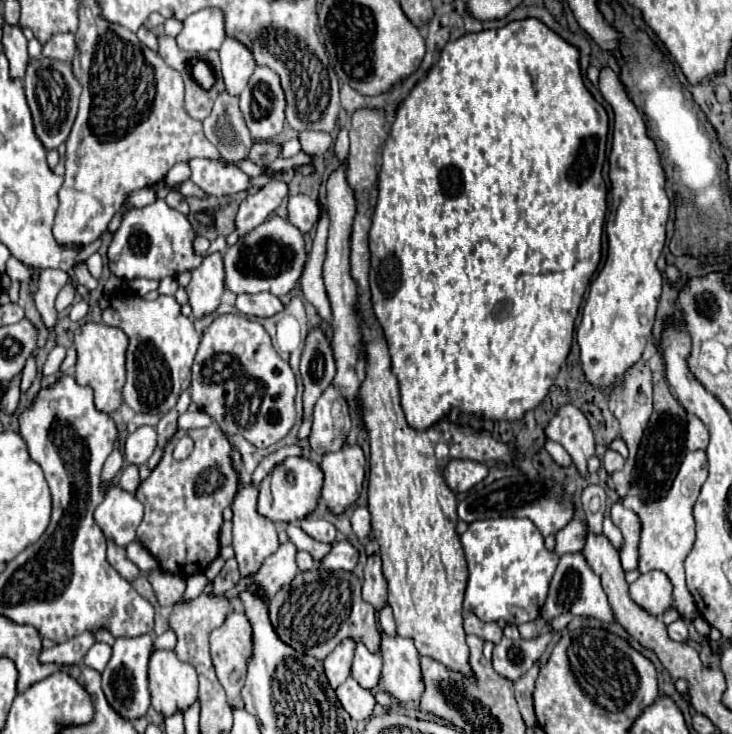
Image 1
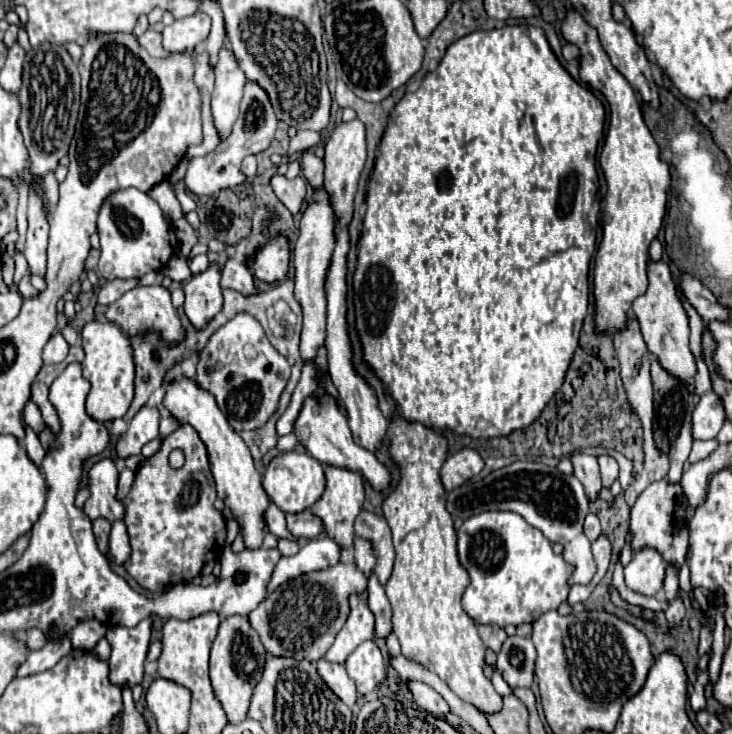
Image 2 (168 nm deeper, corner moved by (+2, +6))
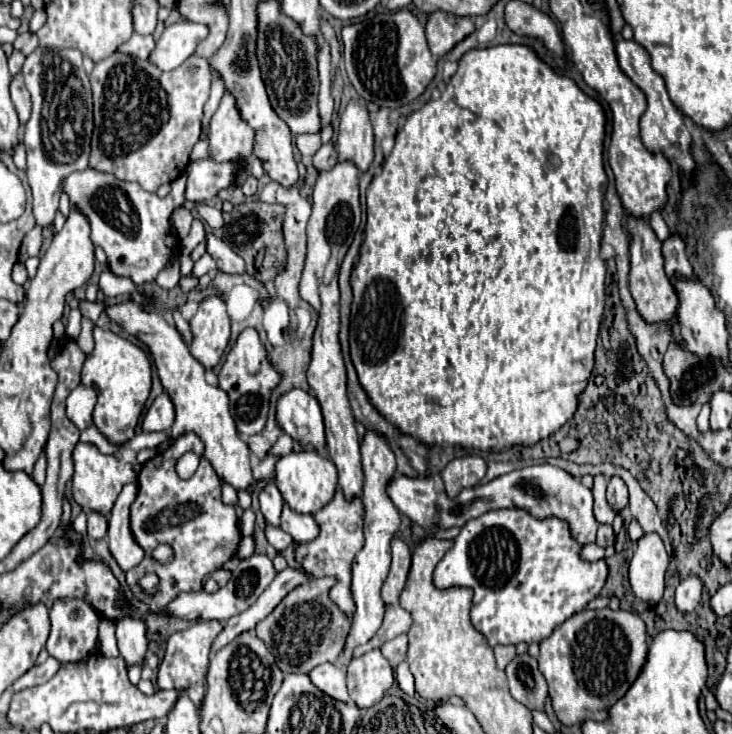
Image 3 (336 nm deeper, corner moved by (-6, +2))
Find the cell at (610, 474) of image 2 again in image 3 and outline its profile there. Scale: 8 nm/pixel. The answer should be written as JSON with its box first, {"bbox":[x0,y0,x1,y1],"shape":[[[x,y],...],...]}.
{"bbox":[607,477,629,511],"shape":[[[611,477],[609,485],[607,485],[607,503],[613,511],[621,511],[623,507],[627,507],[629,497],[627,497],[627,487],[619,477]]]}

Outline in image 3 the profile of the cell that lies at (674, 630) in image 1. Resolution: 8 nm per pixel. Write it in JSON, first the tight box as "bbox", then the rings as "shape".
{"bbox":[675,575,703,611],"shape":[[[697,575],[685,577],[675,591],[675,605],[679,611],[693,611],[701,601],[703,581]]]}

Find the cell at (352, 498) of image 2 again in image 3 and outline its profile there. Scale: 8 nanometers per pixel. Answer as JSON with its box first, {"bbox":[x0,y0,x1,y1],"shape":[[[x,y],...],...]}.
{"bbox":[295,491,363,619],"shape":[[[337,491],[331,503],[327,503],[321,511],[315,513],[315,521],[319,525],[319,535],[311,543],[295,545],[295,561],[309,577],[325,577],[333,575],[337,583],[331,587],[331,601],[351,619],[355,613],[355,603],[351,599],[351,563],[353,557],[363,547],[363,503],[361,497],[347,503],[343,493]]]}

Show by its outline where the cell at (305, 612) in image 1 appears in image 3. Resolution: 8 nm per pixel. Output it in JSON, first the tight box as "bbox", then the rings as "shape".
{"bbox":[257,577,351,673],"shape":[[[333,577],[309,579],[295,587],[263,621],[257,623],[257,637],[267,643],[267,649],[283,673],[309,673],[321,663],[335,663],[339,659],[351,625],[345,613],[329,599],[329,589],[333,585]]]}

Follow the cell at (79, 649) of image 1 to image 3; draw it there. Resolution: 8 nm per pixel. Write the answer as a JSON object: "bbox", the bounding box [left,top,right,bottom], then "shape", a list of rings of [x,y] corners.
{"bbox":[11,657,59,693],"shape":[[[49,657],[43,665],[37,665],[37,667],[31,667],[25,675],[21,675],[13,685],[11,685],[11,691],[17,693],[17,691],[23,691],[23,689],[29,689],[29,687],[35,687],[35,685],[41,685],[45,681],[49,681],[59,669],[59,661]]]}

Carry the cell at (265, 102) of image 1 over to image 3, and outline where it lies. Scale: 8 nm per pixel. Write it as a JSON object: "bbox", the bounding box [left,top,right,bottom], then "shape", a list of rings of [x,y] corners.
{"bbox":[185,159,237,201],"shape":[[[197,159],[187,169],[185,199],[187,201],[207,201],[215,197],[221,189],[233,185],[237,173],[235,163],[215,163],[211,159]]]}

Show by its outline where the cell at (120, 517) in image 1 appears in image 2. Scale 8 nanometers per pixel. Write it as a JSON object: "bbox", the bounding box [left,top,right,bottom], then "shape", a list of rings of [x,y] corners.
{"bbox":[83,459,123,523],"shape":[[[103,459],[93,465],[89,471],[89,487],[91,497],[83,505],[83,511],[89,519],[107,519],[115,523],[115,519],[123,519],[123,501],[117,497],[117,467],[111,459]]]}

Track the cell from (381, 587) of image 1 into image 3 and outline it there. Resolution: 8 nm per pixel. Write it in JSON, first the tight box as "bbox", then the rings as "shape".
{"bbox":[381,635,407,669],"shape":[[[401,635],[393,641],[387,641],[383,647],[381,647],[381,653],[387,657],[389,665],[395,669],[401,661],[405,661],[405,655],[407,655],[407,637]]]}

